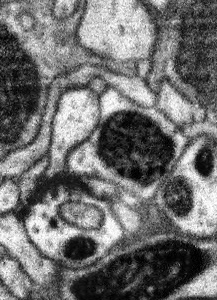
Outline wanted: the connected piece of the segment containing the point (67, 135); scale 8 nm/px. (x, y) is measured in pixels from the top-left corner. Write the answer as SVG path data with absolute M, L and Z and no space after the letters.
M74 85L63 91L56 100L55 112L51 119L51 134L47 151L48 165L42 173L42 176L48 182L56 180L56 175L66 168L68 151L76 147L78 143L82 143L96 127L99 118L97 96L97 93L90 91L86 86L77 87Z

